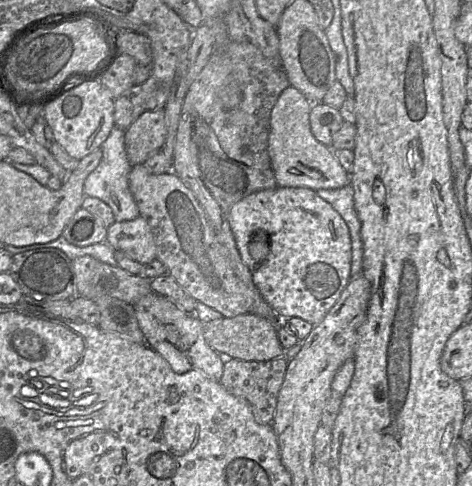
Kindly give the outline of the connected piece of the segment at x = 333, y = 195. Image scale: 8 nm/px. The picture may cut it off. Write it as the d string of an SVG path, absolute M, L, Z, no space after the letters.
M350 184L337 189L318 189L316 193L327 201L345 221L352 245L353 266L356 275L361 274L363 245L360 236L361 223L353 202L353 188Z

